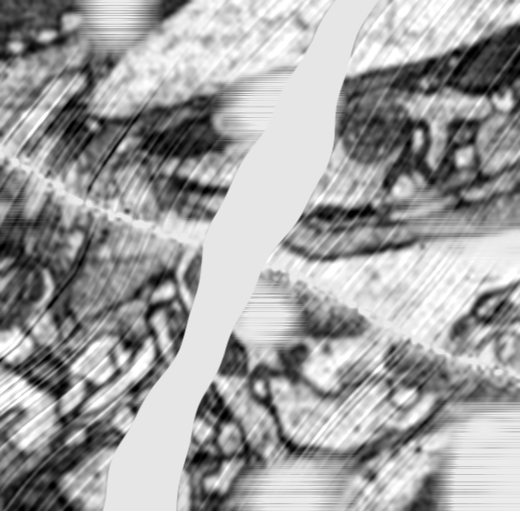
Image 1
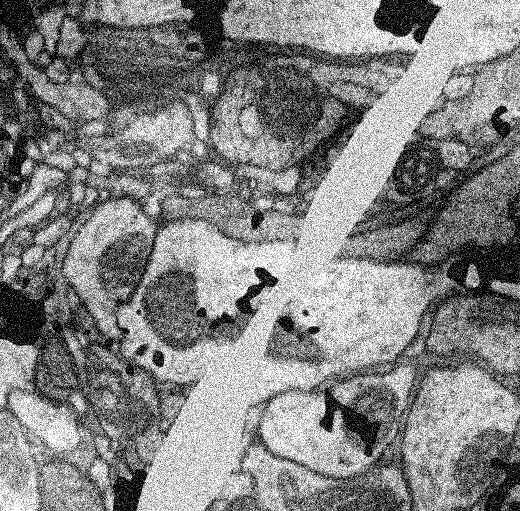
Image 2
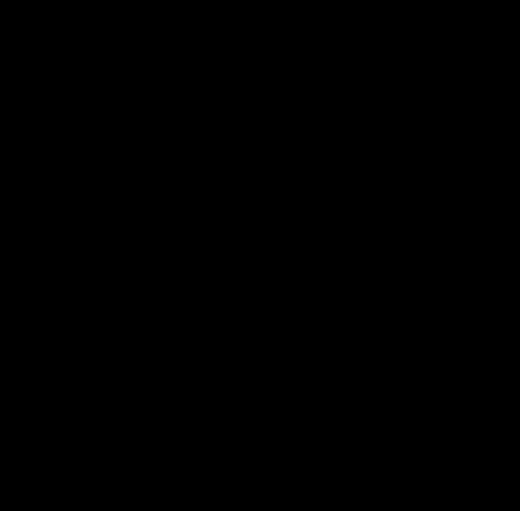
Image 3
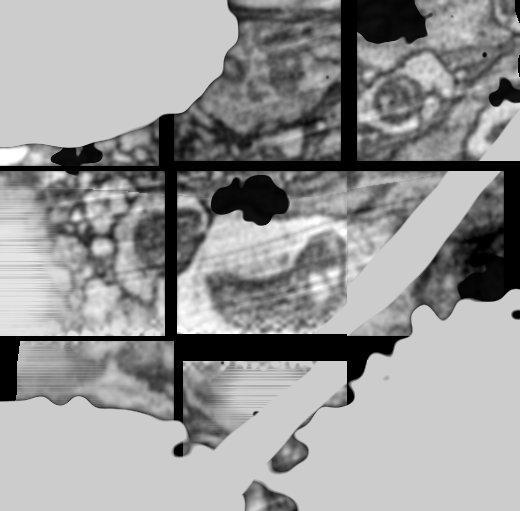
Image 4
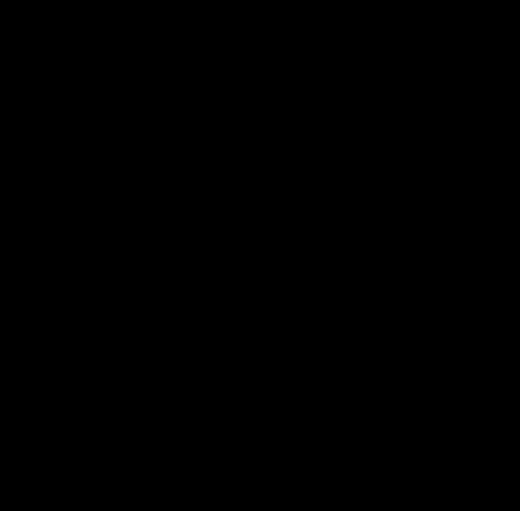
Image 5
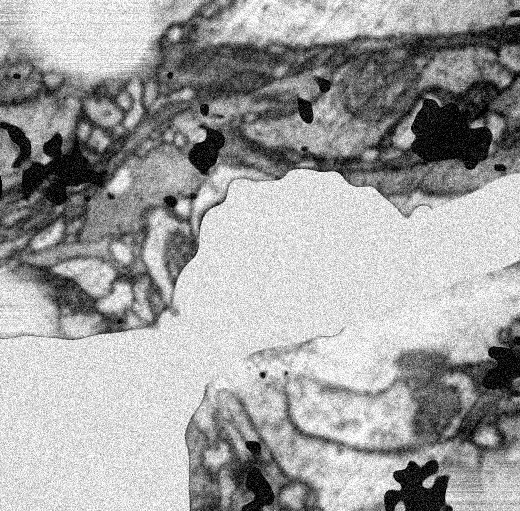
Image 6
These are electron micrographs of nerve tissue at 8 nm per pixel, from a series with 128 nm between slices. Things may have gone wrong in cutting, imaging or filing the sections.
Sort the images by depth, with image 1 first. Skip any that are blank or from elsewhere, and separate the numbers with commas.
1, 6, 2, 4

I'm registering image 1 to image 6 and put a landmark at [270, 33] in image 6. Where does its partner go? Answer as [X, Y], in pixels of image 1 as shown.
[188, 66]

